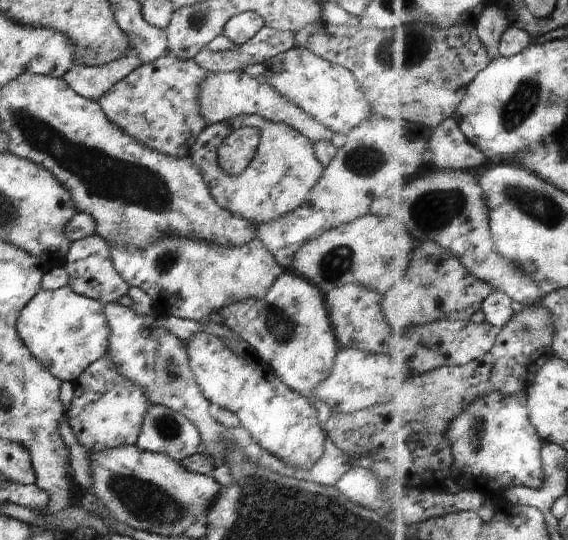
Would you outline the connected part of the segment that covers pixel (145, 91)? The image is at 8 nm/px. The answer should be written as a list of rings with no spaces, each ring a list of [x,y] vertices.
[[[165,55],[135,68],[98,102],[121,131],[135,137],[145,147],[163,155],[179,155],[179,147],[190,149],[206,126],[199,113],[199,87],[208,74],[196,59],[181,61],[173,55]]]

